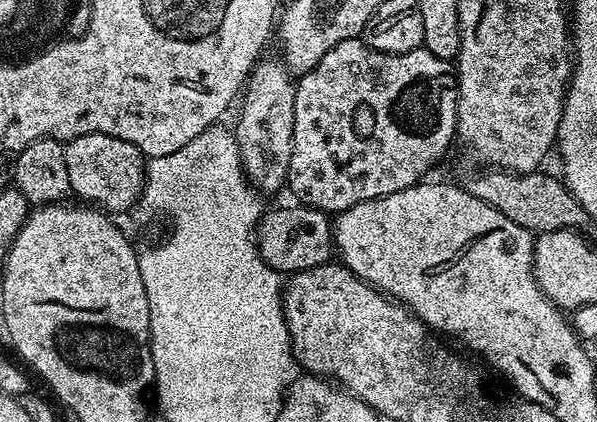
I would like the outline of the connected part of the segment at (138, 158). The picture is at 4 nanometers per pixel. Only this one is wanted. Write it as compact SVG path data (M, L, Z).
M92 133L81 135L69 140L65 144L64 165L68 165L68 181L70 190L75 196L79 195L79 200L93 205L107 213L114 211L126 211L133 208L138 200L142 198L142 187L146 184L146 164L147 156L142 154L142 150L128 141L120 141L120 137L108 137L104 133Z

